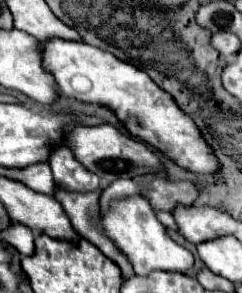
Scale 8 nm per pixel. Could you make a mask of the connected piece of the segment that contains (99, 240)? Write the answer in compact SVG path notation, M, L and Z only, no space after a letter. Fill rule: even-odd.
M54 186L54 198L62 204L62 208L66 210L72 226L86 238L90 240L102 254L106 254L112 262L116 262L122 270L124 276L132 276L134 270L130 266L130 262L126 260L126 256L92 224L92 216L96 216L96 206L100 200L100 192L105 189L99 186L98 190L90 192L90 194L74 194L70 190L62 190L62 186Z

